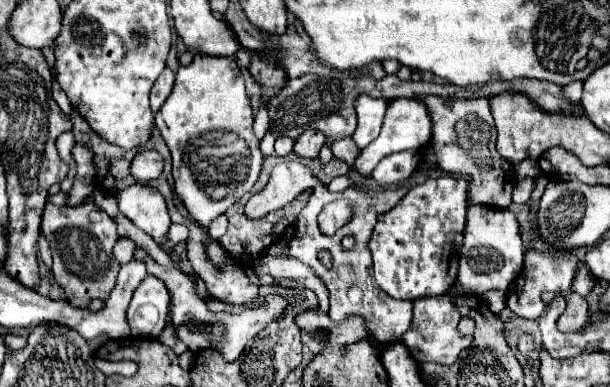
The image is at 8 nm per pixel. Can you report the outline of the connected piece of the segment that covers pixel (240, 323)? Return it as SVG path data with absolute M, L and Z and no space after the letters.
M136 247L134 251L134 259L140 259L140 261L146 261L146 267L148 267L148 273L154 275L154 277L160 277L164 279L168 291L170 291L170 297L172 297L172 325L176 329L176 335L188 345L190 351L204 351L204 349L216 349L222 353L222 357L226 361L236 361L240 357L240 353L244 351L246 343L258 335L260 331L266 328L268 323L260 323L258 319L254 319L254 311L246 309L239 315L234 313L214 313L206 307L206 301L204 297L196 295L196 283L184 275L180 269L166 269L166 267L160 267L144 249Z

